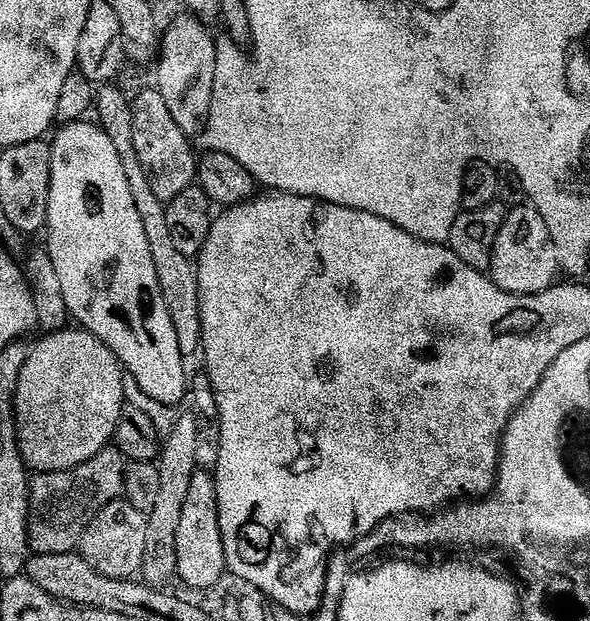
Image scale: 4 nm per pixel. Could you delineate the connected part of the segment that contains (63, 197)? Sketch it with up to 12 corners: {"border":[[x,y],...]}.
{"border":[[92,121],[50,143],[63,310],[139,398],[180,391],[133,189]]}

